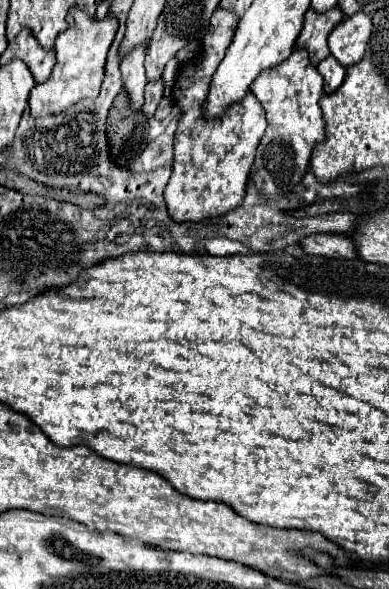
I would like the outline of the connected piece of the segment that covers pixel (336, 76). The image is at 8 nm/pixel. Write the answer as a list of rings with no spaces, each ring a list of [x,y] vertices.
[[[327,56],[325,60],[321,60],[321,64],[317,64],[317,70],[325,78],[325,86],[323,86],[325,94],[335,92],[337,86],[341,86],[341,82],[345,78],[345,68],[333,56]]]

